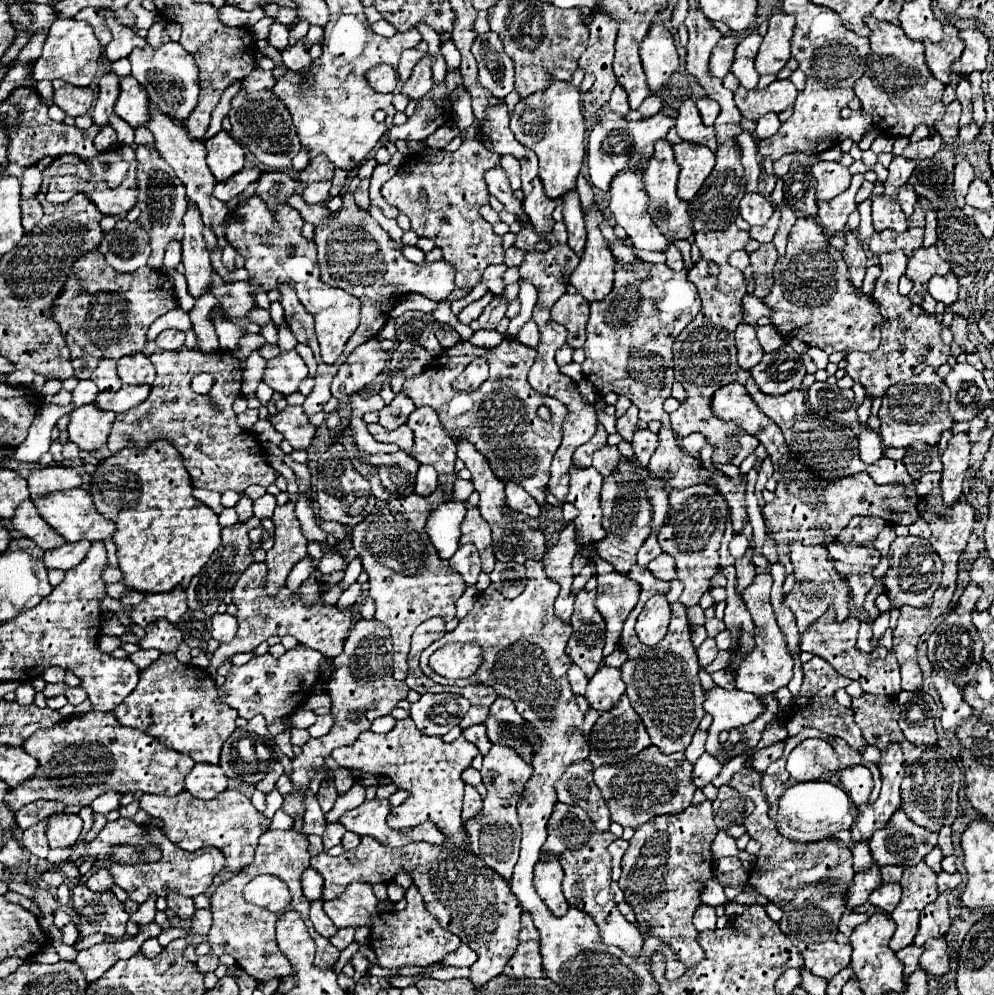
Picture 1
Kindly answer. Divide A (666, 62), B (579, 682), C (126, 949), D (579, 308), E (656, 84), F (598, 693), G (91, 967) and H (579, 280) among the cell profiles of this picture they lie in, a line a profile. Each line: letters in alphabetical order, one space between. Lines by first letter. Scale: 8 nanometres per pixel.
A E
B
C G
D
F
H

